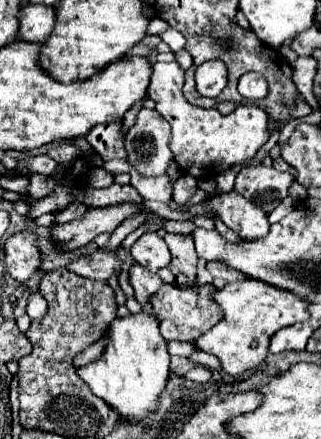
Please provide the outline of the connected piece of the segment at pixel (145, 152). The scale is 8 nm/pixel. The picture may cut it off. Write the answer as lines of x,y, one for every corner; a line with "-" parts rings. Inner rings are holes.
141,108
135,124
125,136
127,162
143,176
161,176
173,162
173,152
169,148
171,126
157,112

